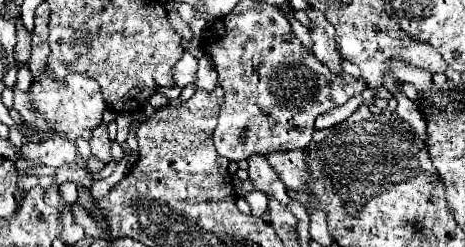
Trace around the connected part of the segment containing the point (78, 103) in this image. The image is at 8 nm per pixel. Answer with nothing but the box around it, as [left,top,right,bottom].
[29,71,105,141]

